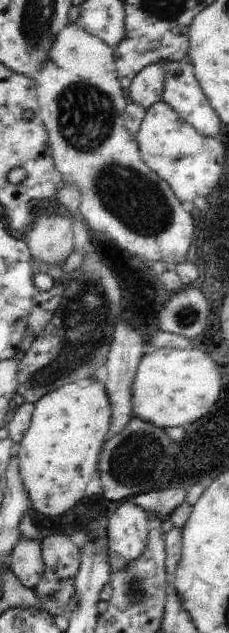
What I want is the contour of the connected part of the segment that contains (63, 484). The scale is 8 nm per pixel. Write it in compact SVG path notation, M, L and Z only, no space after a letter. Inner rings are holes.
M93 378L88 382L73 382L40 399L36 403L31 427L16 453L21 460L21 477L31 498L31 508L43 516L64 515L80 501L88 483L99 475L103 450L111 437L113 403L106 389L105 380Z

